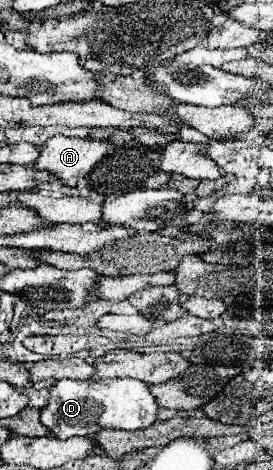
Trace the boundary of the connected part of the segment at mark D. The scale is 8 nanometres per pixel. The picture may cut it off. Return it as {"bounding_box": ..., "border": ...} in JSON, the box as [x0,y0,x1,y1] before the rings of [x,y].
{"bounding_box":[41,379,157,439],"border":[[[61,379],[55,387],[51,387],[49,403],[41,409],[41,423],[53,431],[55,437],[67,439],[67,437],[89,437],[99,433],[101,429],[145,429],[157,419],[157,401],[151,397],[149,385],[139,379],[87,379],[87,381],[73,381],[73,379]]]}

